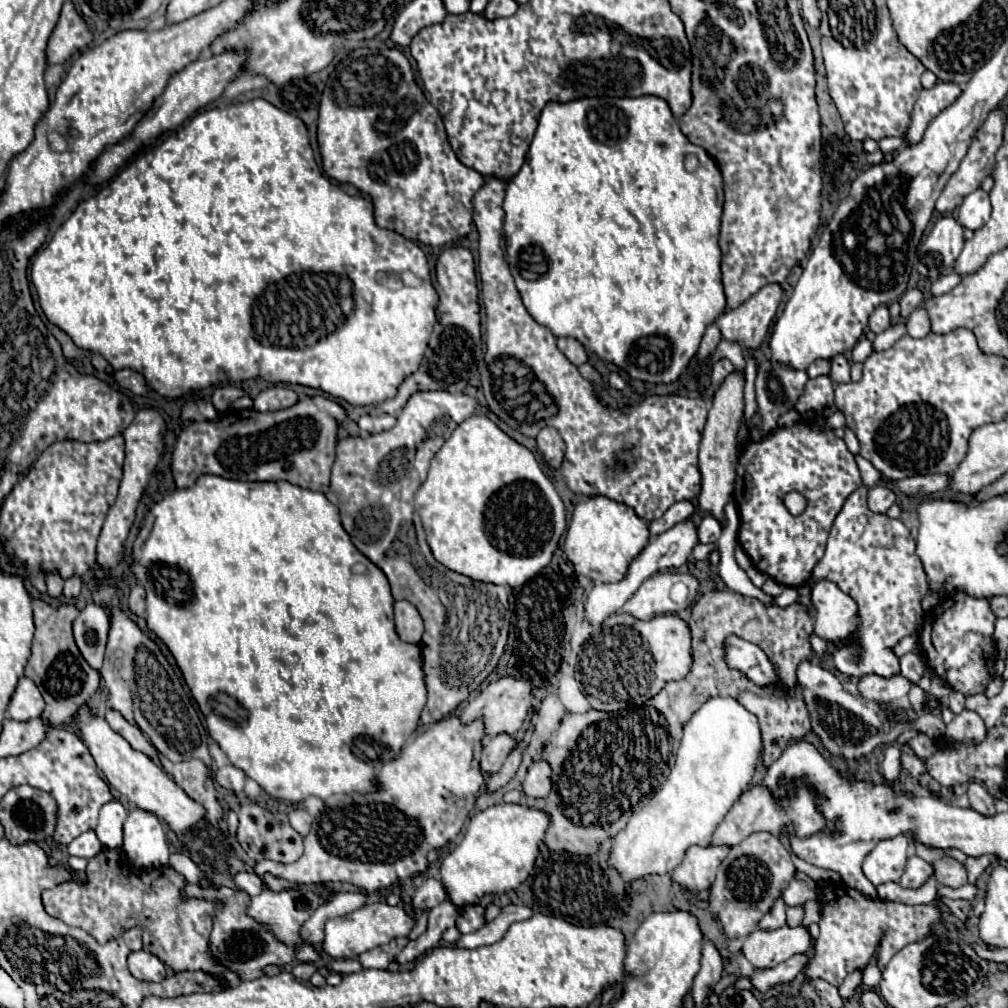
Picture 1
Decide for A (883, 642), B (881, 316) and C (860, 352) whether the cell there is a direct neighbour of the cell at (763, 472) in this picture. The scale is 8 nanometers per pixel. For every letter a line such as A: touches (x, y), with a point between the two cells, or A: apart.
A: touches (829, 531)
B: apart
C: apart

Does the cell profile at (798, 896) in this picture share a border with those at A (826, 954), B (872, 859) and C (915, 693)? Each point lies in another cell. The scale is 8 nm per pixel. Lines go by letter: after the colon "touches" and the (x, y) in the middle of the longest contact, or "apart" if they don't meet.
A: touches (818, 891)
B: apart
C: apart

